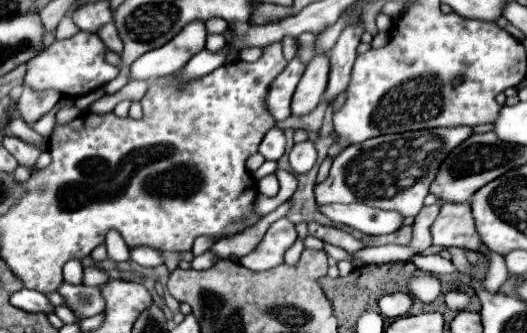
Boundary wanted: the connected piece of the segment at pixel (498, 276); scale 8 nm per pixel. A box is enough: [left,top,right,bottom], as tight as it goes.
[484,252,508,294]

